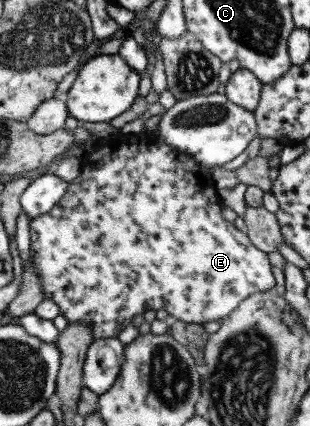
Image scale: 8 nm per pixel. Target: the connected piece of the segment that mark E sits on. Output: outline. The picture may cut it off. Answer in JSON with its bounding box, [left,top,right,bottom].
[29,134,275,340]

